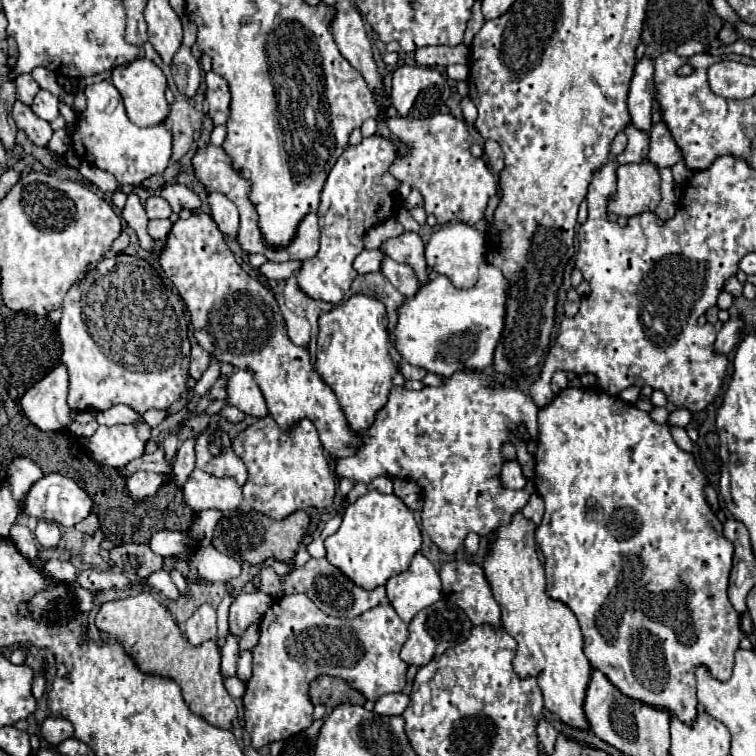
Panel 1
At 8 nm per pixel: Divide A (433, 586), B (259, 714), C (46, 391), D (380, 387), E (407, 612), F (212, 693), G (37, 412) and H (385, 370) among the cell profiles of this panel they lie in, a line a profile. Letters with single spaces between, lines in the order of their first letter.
A E
B
C G
D H
F

